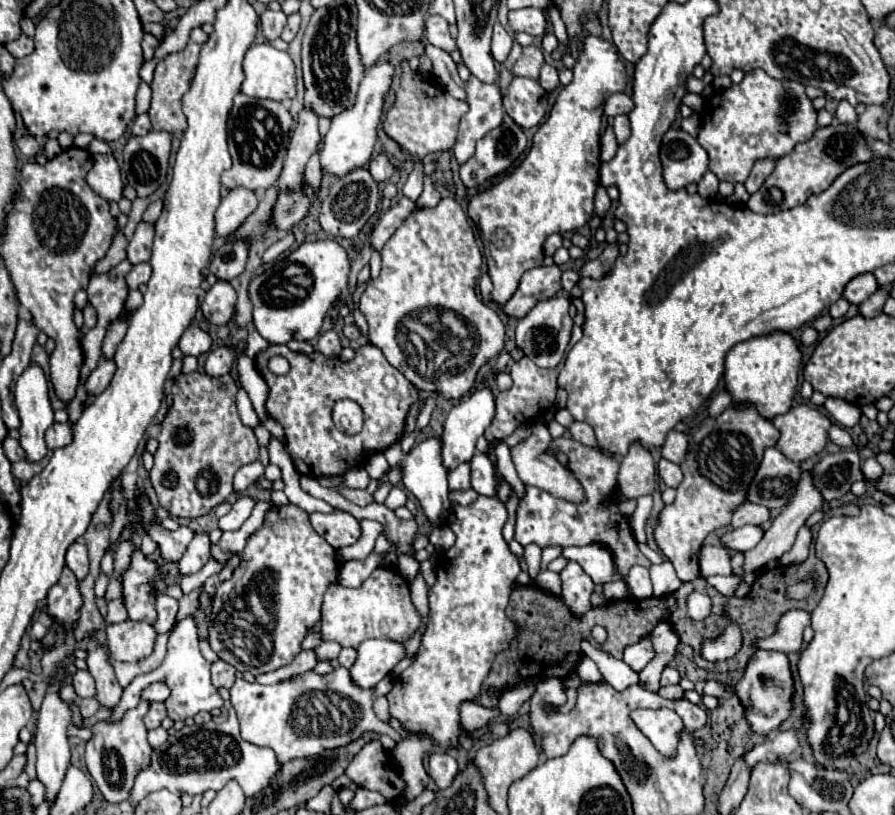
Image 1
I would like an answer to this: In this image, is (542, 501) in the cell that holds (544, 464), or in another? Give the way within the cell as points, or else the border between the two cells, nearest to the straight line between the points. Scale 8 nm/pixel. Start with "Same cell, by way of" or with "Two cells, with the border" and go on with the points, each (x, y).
Two cells, with the border (526, 485), (546, 490), (553, 494), (553, 496), (557, 496), (557, 498), (582, 502), (584, 500), (583, 487), (564, 465)

